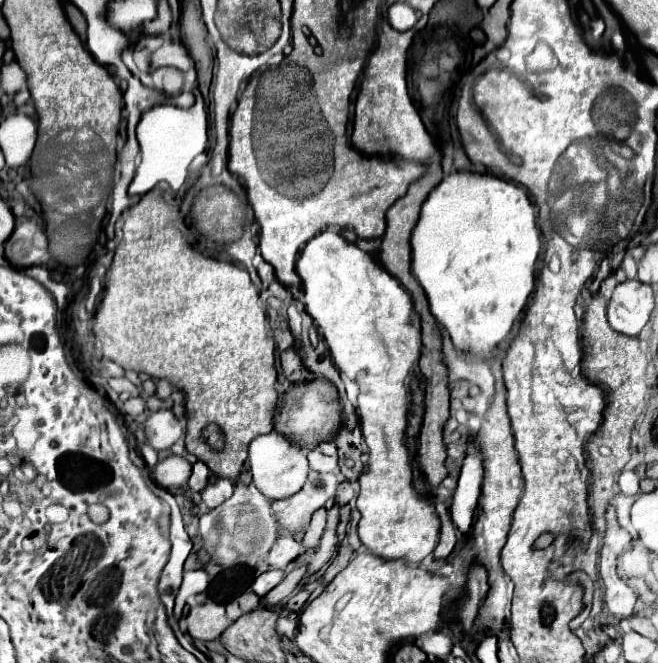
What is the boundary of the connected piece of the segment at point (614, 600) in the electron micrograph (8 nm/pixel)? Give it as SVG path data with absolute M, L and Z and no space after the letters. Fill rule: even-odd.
M602 553L600 561L600 571L602 571L602 581L606 585L606 607L612 615L618 617L630 617L634 613L634 603L636 603L636 593L632 587L620 581L616 573L616 563L610 557L610 553Z

